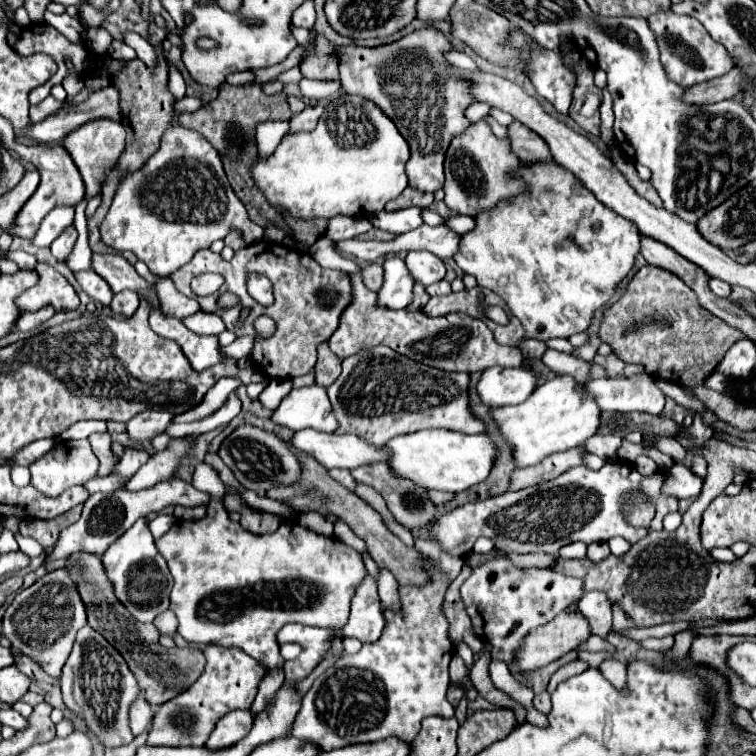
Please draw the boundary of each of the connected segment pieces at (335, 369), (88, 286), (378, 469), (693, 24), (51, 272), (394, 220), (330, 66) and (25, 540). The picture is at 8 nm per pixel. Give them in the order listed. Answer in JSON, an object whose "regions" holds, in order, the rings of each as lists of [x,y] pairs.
{"regions":[[[[324,341],[318,347],[318,361],[316,361],[316,383],[322,387],[328,387],[340,373],[340,357],[328,347],[328,341]]],[[[78,271],[78,273],[74,273],[74,277],[76,277],[76,281],[80,283],[80,287],[82,287],[94,301],[98,301],[98,303],[102,303],[102,305],[110,305],[114,293],[112,293],[112,289],[108,287],[108,283],[102,281],[102,277],[98,277],[98,273],[94,273],[94,271]]],[[[384,463],[360,465],[360,467],[352,469],[350,473],[352,473],[352,477],[354,477],[358,483],[364,483],[364,485],[376,489],[376,491],[384,497],[384,501],[386,501],[390,513],[394,515],[394,519],[396,519],[398,523],[406,525],[408,529],[414,529],[414,527],[428,527],[428,525],[432,525],[434,519],[438,517],[436,505],[430,503],[428,497],[426,497],[426,489],[422,489],[422,487],[418,487],[418,485],[412,485],[412,481],[396,479]]],[[[662,11],[650,15],[648,23],[658,39],[662,65],[666,65],[668,77],[678,81],[678,85],[692,87],[696,83],[720,77],[734,67],[734,59],[730,57],[730,53],[724,49],[724,45],[710,37],[710,33],[700,25],[698,19],[688,15],[676,15],[672,11]]],[[[36,263],[38,283],[16,297],[16,305],[22,313],[34,313],[42,307],[54,307],[56,311],[74,311],[80,307],[80,297],[62,273],[46,263]]],[[[414,207],[400,209],[400,211],[380,211],[380,213],[374,213],[370,217],[370,223],[376,229],[390,231],[390,233],[398,235],[398,233],[406,233],[406,231],[422,225],[420,211],[422,209],[414,209]]],[[[316,37],[318,39],[318,49],[314,51],[314,57],[306,59],[304,63],[300,63],[300,71],[306,79],[320,79],[320,81],[340,81],[340,73],[338,73],[338,65],[334,61],[334,57],[330,57],[330,53],[334,51],[334,47],[324,39],[324,37]]],[[[12,526],[11,530],[16,537],[18,545],[20,545],[20,549],[22,549],[28,557],[38,557],[40,553],[44,553],[44,549],[42,549],[42,545],[40,545],[38,541],[34,541],[32,537],[20,537],[18,526]]]]}

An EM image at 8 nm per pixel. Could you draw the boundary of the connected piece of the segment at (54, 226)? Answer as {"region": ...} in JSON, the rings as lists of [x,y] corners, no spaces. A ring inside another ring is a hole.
{"region":[[[60,205],[60,207],[52,209],[44,217],[44,221],[42,221],[36,237],[32,239],[32,243],[40,245],[40,247],[50,245],[62,233],[62,227],[66,227],[72,221],[74,221],[74,205]]]}

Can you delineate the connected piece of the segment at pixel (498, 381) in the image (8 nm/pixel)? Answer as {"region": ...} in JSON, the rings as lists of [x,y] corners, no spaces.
{"region":[[[488,367],[484,369],[476,389],[486,407],[518,405],[536,389],[536,373],[526,367]]]}

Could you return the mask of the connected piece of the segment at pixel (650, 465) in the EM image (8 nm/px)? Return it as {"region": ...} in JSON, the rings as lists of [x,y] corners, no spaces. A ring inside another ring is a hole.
{"region":[[[645,455],[637,457],[634,464],[637,471],[644,477],[647,477],[658,471],[658,466],[656,463]]]}

